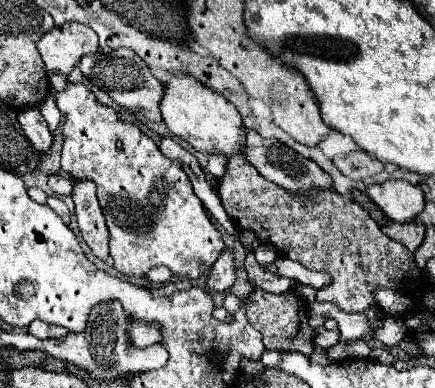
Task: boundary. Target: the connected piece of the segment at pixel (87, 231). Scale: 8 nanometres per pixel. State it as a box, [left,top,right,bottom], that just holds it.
[72,180,108,260]

